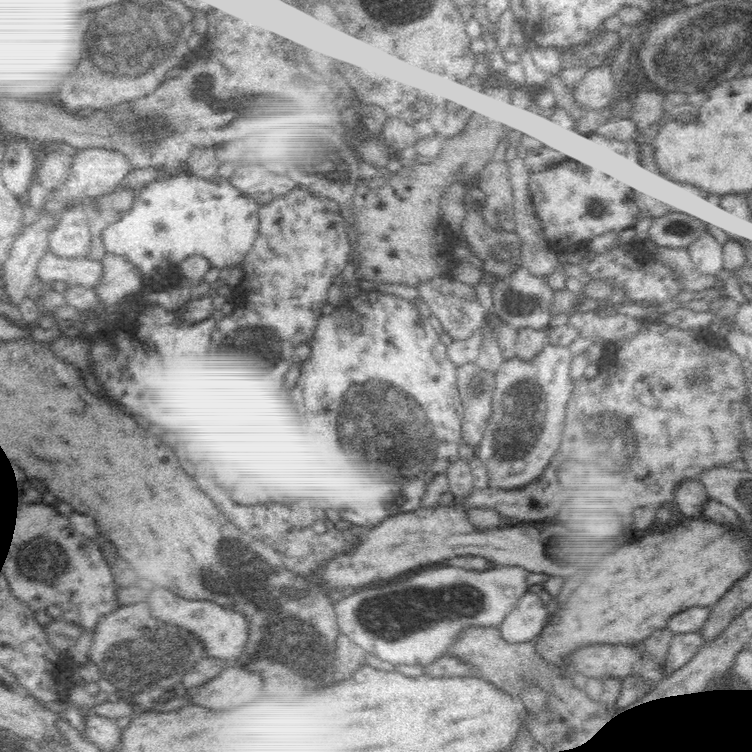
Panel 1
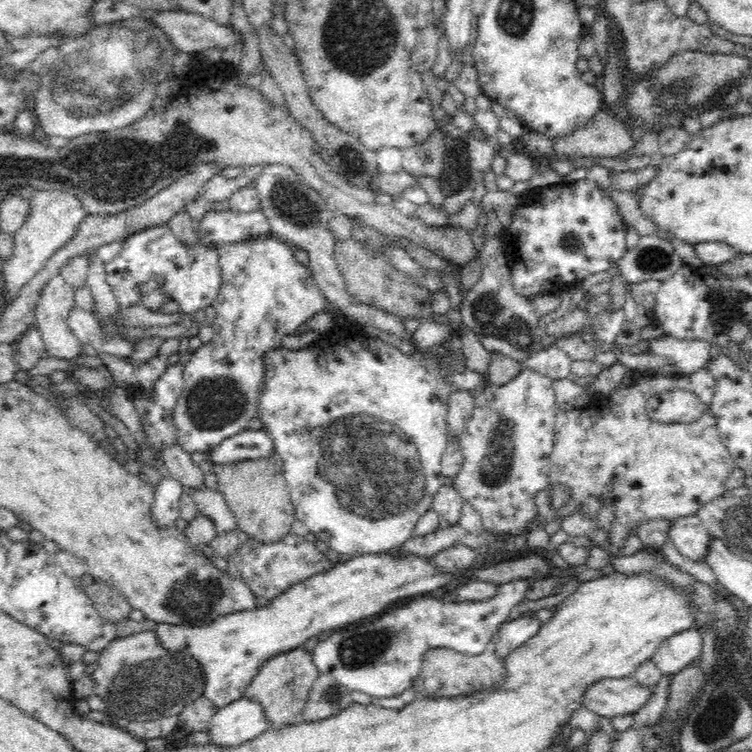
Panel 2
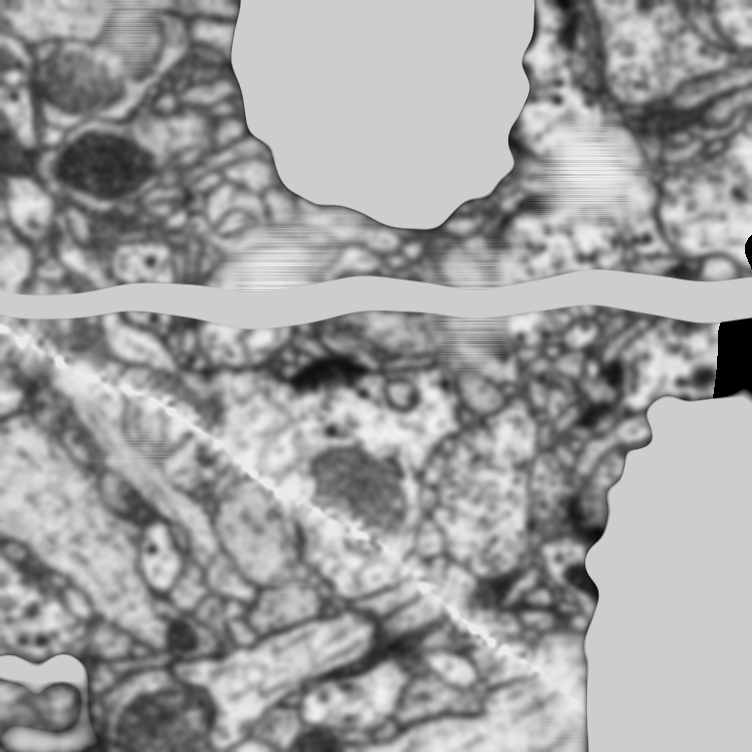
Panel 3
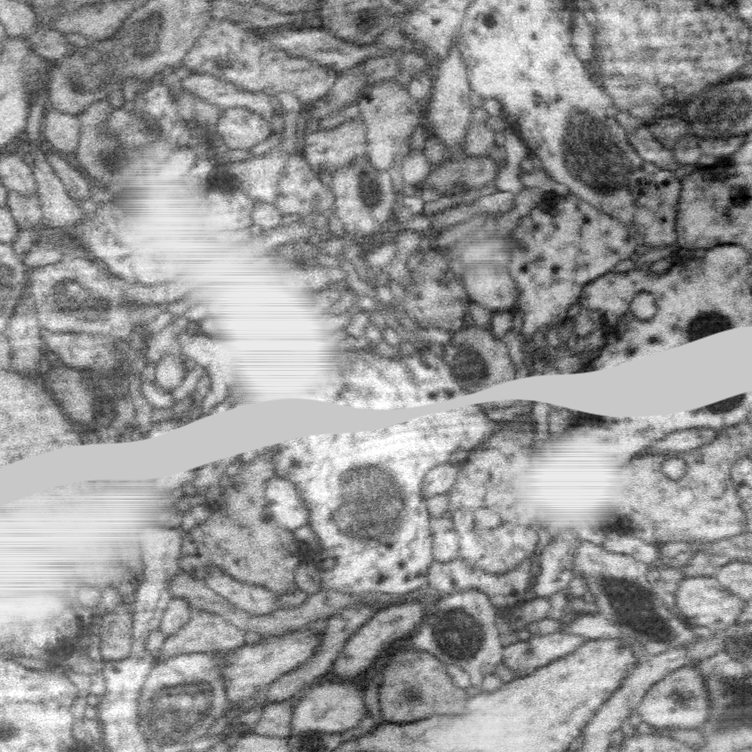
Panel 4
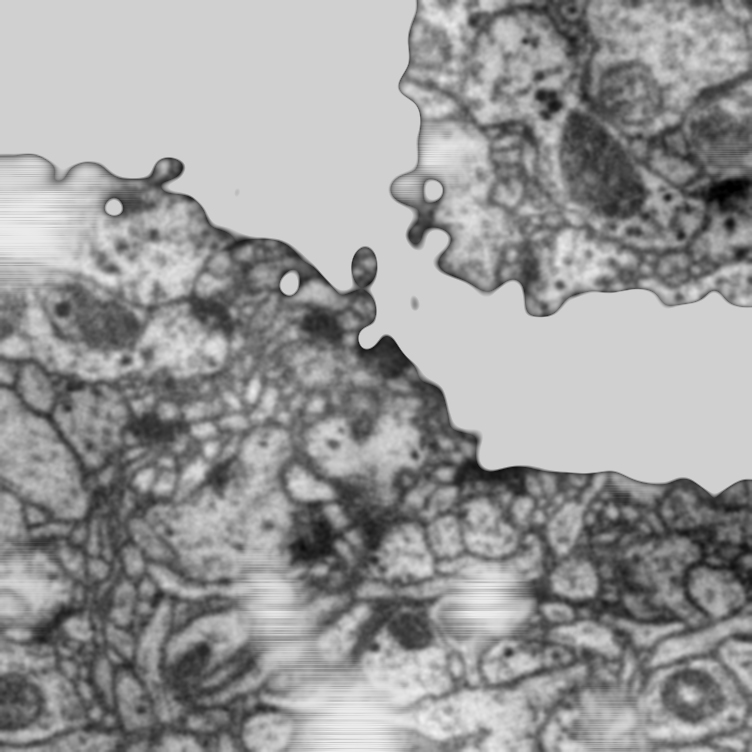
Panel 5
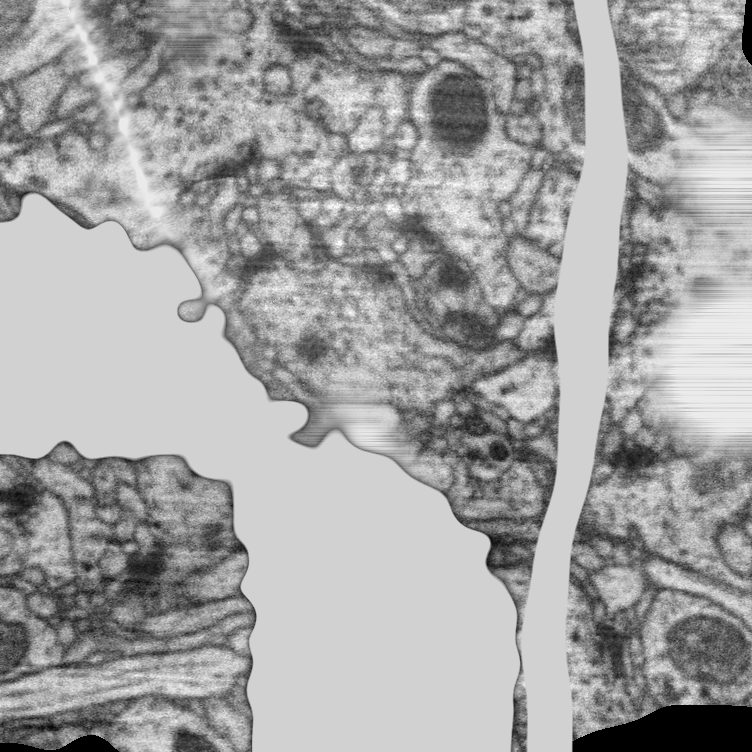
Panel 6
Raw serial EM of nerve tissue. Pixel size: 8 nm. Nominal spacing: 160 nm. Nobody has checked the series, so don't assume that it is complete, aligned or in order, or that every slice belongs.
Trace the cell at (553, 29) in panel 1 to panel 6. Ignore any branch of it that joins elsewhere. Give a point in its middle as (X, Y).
(520, 9)

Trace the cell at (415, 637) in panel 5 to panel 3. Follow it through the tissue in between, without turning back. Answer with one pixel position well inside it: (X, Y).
(426, 696)

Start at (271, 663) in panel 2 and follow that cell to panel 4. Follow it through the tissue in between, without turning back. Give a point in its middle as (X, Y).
(276, 722)

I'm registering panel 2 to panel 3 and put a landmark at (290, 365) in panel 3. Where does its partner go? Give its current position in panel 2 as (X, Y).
(306, 330)

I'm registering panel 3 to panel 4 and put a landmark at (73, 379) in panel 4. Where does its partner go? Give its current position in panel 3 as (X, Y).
(87, 419)

